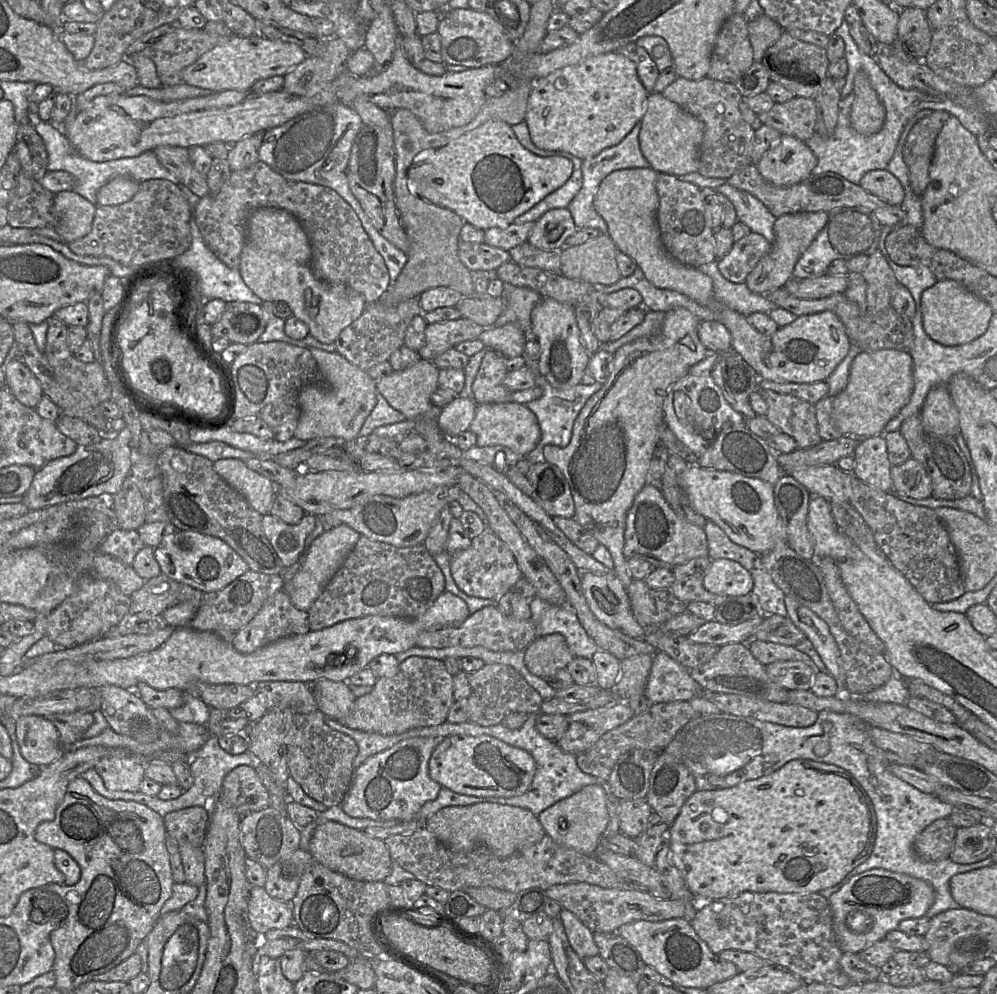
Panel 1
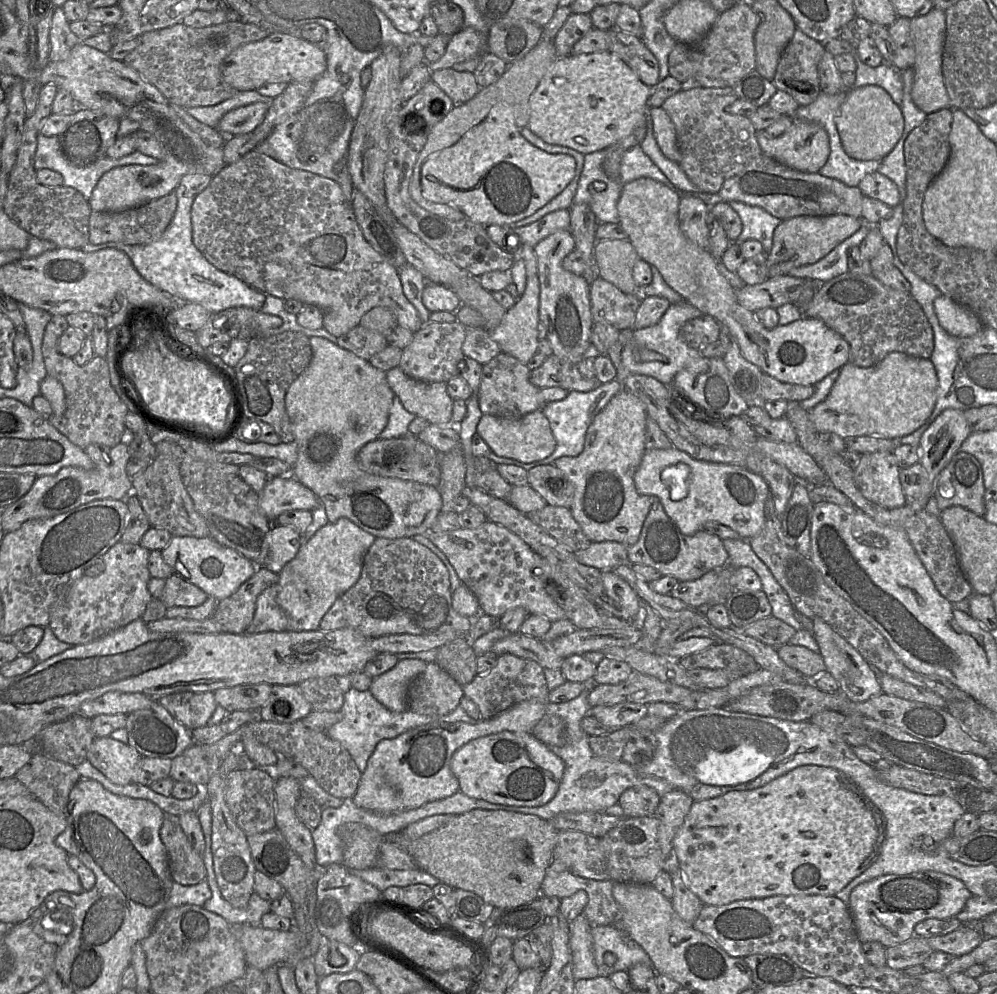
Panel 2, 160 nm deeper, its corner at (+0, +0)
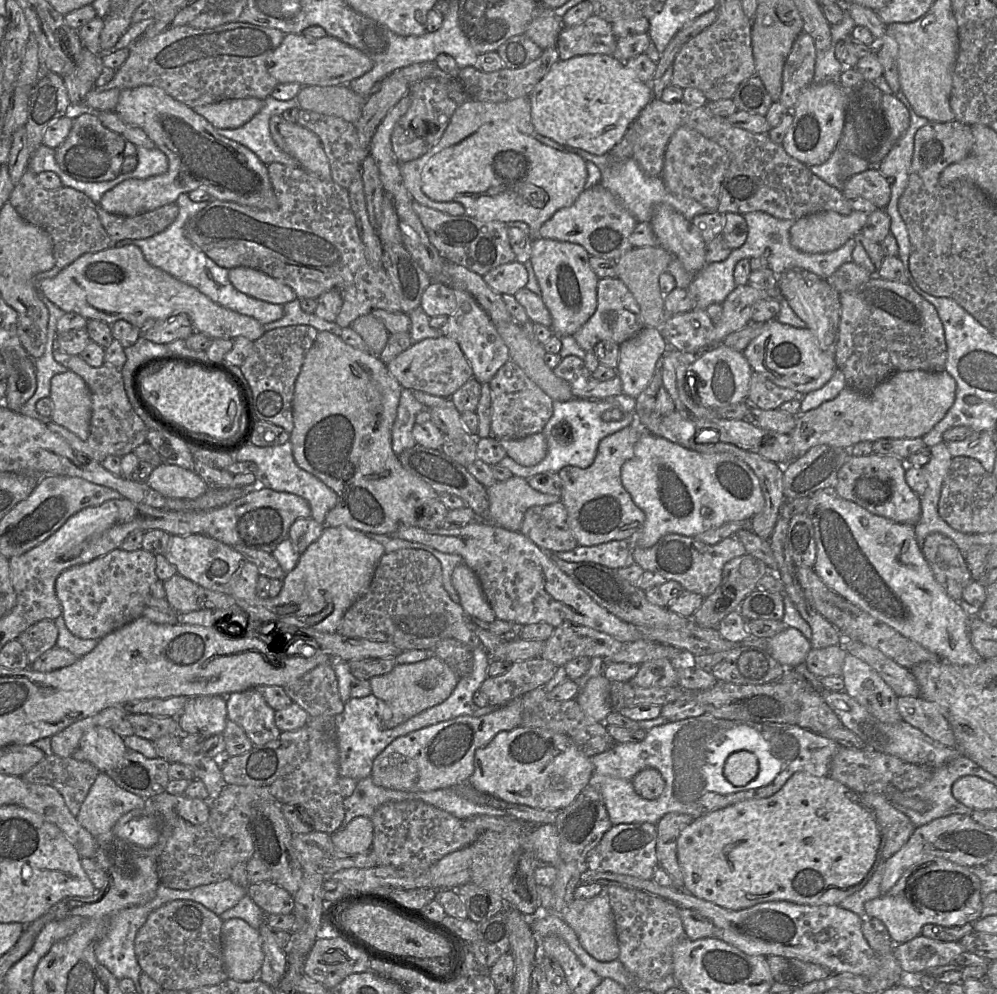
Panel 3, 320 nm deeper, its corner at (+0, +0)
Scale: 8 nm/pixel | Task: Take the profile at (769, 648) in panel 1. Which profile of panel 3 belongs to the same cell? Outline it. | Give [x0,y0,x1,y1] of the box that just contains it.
[804,643,846,677]

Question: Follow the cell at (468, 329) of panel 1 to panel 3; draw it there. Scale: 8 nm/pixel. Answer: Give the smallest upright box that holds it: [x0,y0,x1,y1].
[386,333,473,398]

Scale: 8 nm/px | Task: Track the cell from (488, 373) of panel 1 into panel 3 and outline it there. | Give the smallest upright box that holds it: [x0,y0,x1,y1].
[488,359,553,439]

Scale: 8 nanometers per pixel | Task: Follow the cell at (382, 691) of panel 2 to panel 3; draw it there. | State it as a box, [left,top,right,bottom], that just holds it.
[369,656,459,727]

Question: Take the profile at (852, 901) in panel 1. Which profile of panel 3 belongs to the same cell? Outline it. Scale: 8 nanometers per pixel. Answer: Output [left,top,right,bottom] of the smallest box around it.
[864,858,981,944]

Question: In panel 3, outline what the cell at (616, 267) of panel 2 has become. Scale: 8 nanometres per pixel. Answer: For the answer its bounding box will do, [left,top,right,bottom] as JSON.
[616,246,673,327]

